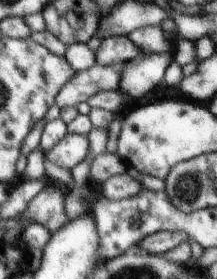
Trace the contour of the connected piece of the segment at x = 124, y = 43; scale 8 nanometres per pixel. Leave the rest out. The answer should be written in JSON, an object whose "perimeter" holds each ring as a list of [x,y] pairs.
{"perimeter":[[[108,36],[95,51],[95,60],[98,65],[119,68],[138,54],[137,45],[128,36]]]}

